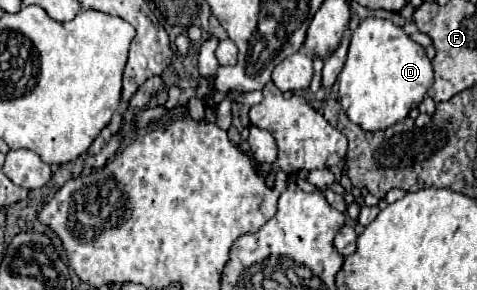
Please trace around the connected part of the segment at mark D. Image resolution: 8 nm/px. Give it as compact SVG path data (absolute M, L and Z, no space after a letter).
M367 18L353 32L347 60L343 72L337 78L337 84L339 84L339 102L347 112L349 120L363 130L375 132L397 124L409 114L411 108L417 108L421 104L421 100L427 94L427 88L433 84L433 68L431 60L425 56L425 48L413 42L399 26L381 18Z

